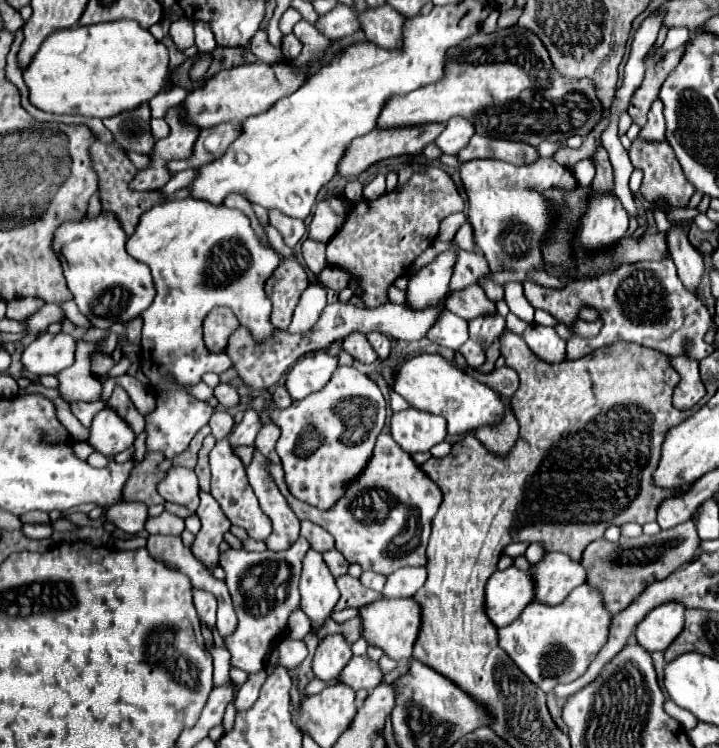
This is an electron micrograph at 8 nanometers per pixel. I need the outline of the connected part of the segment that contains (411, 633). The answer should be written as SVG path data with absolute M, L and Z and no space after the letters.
M390 599L390 601L376 601L370 605L364 605L360 609L360 617L364 619L364 639L370 645L380 647L388 657L402 663L412 657L414 643L420 633L422 625L422 611L416 599Z

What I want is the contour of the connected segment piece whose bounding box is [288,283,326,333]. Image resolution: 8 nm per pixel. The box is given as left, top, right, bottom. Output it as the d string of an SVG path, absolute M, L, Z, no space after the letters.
M310 283L304 289L304 293L294 309L294 317L292 317L288 331L304 333L306 329L310 329L316 321L316 313L320 313L320 309L324 309L324 305L326 305L326 287L322 283Z

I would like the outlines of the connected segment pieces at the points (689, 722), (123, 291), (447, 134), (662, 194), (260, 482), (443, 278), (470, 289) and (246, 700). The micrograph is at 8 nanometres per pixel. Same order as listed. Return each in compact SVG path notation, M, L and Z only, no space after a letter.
M667 699L664 703L664 710L674 719L676 719L685 731L693 729L697 724L698 720L692 713L686 709L682 709L676 705L672 700Z
M100 211L94 217L86 215L80 221L64 221L54 231L52 249L62 263L68 289L72 291L80 313L86 315L92 321L92 325L100 327L100 329L108 329L112 323L124 323L124 321L138 317L146 307L150 307L154 293L156 293L148 265L136 261L134 257L130 257L126 253L126 249L124 249L126 239L128 239L128 235L124 233L118 217L112 211Z
M452 117L446 123L446 129L438 135L436 145L446 153L446 155L458 155L460 149L468 145L468 141L474 135L474 125L464 119L464 117Z
M634 139L632 147L628 151L632 165L642 169L644 179L642 179L642 195L646 201L656 201L656 199L666 199L672 207L686 207L690 197L694 195L694 187L686 181L682 167L674 155L674 151L670 149L670 145L666 145L666 141L662 143L644 143Z
M254 451L254 459L246 469L246 475L260 501L262 511L270 517L274 525L272 533L266 537L264 543L270 551L284 551L298 539L300 521L294 515L294 511L286 505L286 499L278 491L272 477L266 473L266 461L266 457L260 457L260 453Z
M448 249L442 255L438 255L430 265L410 271L408 273L408 287L406 287L406 305L422 311L428 307L434 307L450 287L452 267L456 263L456 251Z
M476 283L458 291L450 291L446 297L446 309L466 321L470 321L470 317L496 313L494 303L486 297L486 293L482 293L482 287Z
M260 669L258 673L248 675L248 679L242 683L240 693L236 697L236 709L250 709L250 705L254 705L264 679L266 679L266 669Z

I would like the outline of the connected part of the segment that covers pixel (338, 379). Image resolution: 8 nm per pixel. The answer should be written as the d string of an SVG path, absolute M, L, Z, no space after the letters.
M338 367L324 389L306 399L292 401L292 405L286 409L278 409L274 401L270 401L266 409L270 413L272 423L278 425L280 429L276 453L282 461L288 491L296 499L326 511L336 505L336 501L348 491L350 483L366 469L368 459L372 457L372 451L374 451L376 437L380 435L384 427L384 417L386 417L386 401L378 385L354 367Z

